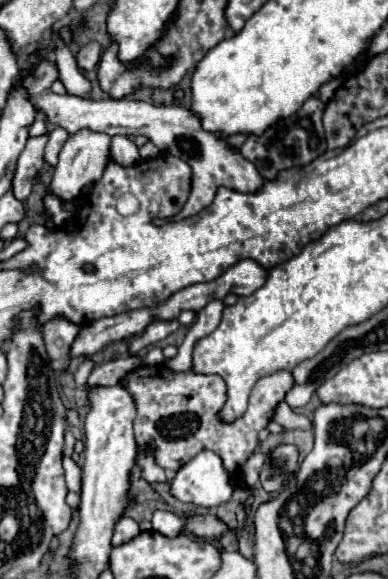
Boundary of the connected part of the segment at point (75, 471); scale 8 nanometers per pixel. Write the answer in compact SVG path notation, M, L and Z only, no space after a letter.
M64 458L64 470L66 470L66 488L72 492L80 492L80 478L82 470L72 458Z

